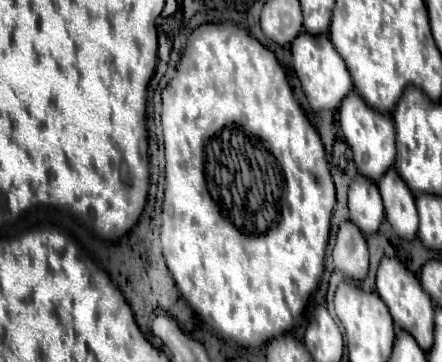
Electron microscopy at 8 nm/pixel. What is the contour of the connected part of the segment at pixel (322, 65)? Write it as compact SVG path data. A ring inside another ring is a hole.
M301 32L301 36L297 36L297 40L293 40L291 44L291 52L293 52L293 70L299 76L303 92L307 94L313 110L317 112L329 108L333 110L353 90L349 68L345 68L345 62L341 60L341 56L337 56L337 48L333 48L333 42L329 40L327 34L309 36L309 32Z

